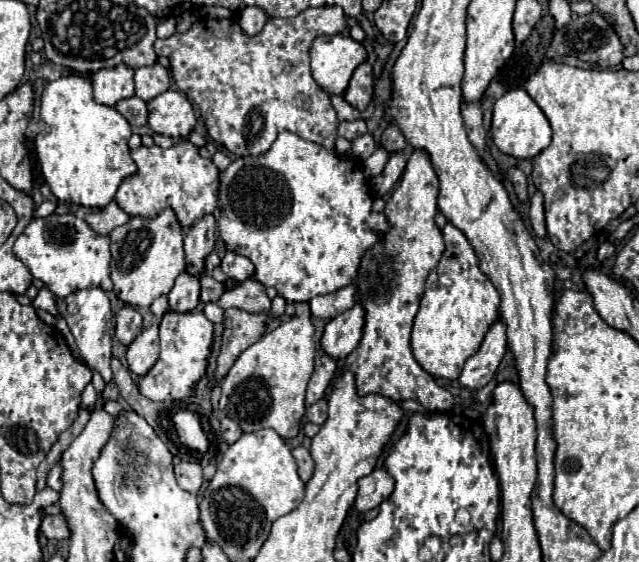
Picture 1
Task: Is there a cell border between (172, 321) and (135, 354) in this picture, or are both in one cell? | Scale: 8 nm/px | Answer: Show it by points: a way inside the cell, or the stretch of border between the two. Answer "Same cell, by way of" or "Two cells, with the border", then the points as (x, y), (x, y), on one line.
Two cells, with the border (137, 378), (144, 376), (153, 367), (153, 364), (155, 364), (155, 362), (159, 359), (160, 325), (158, 323)

